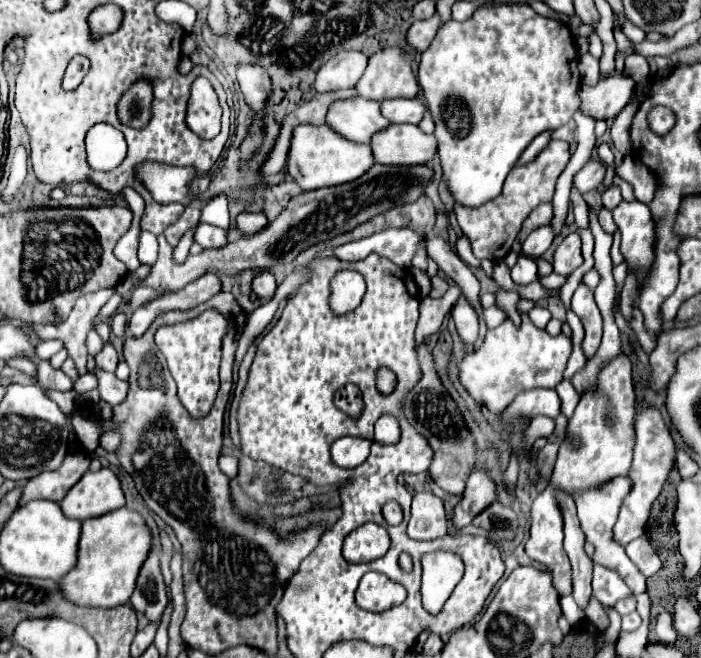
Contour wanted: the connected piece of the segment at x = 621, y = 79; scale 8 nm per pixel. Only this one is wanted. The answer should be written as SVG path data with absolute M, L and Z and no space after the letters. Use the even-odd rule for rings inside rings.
M624 71L598 81L596 87L582 87L580 89L580 109L586 115L592 115L596 121L610 119L618 115L626 103L632 99L636 83Z

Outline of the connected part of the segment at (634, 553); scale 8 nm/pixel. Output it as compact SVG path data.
M646 533L626 545L625 551L646 578L653 576L662 568L659 555Z

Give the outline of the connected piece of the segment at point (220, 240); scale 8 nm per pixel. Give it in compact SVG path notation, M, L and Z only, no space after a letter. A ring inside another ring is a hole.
M200 223L194 229L194 241L206 247L224 247L226 245L226 231L208 223Z

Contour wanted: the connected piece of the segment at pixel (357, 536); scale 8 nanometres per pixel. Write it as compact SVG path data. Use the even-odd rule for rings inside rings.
M368 523L354 529L344 539L344 559L352 563L366 563L382 557L390 547L390 537L384 527Z

